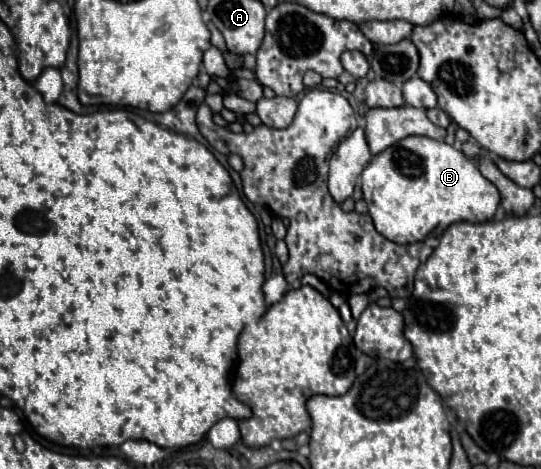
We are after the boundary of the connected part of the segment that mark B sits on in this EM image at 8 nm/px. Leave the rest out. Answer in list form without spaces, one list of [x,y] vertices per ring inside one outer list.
[[[407,136],[371,158],[361,174],[363,200],[379,234],[397,244],[441,236],[455,222],[487,222],[499,206],[499,192],[455,146],[427,136]]]

